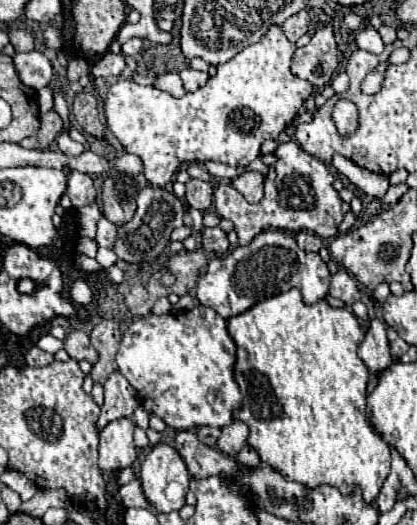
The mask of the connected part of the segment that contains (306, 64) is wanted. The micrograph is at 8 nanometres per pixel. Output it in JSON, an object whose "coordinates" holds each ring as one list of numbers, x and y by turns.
{"coordinates":[[325,25,313,33,311,41,305,47,295,49,291,71,293,71,293,75,307,79,313,87,325,87,331,81,331,75,335,73,335,69,337,69,337,43,333,37,333,29,329,25]]}

